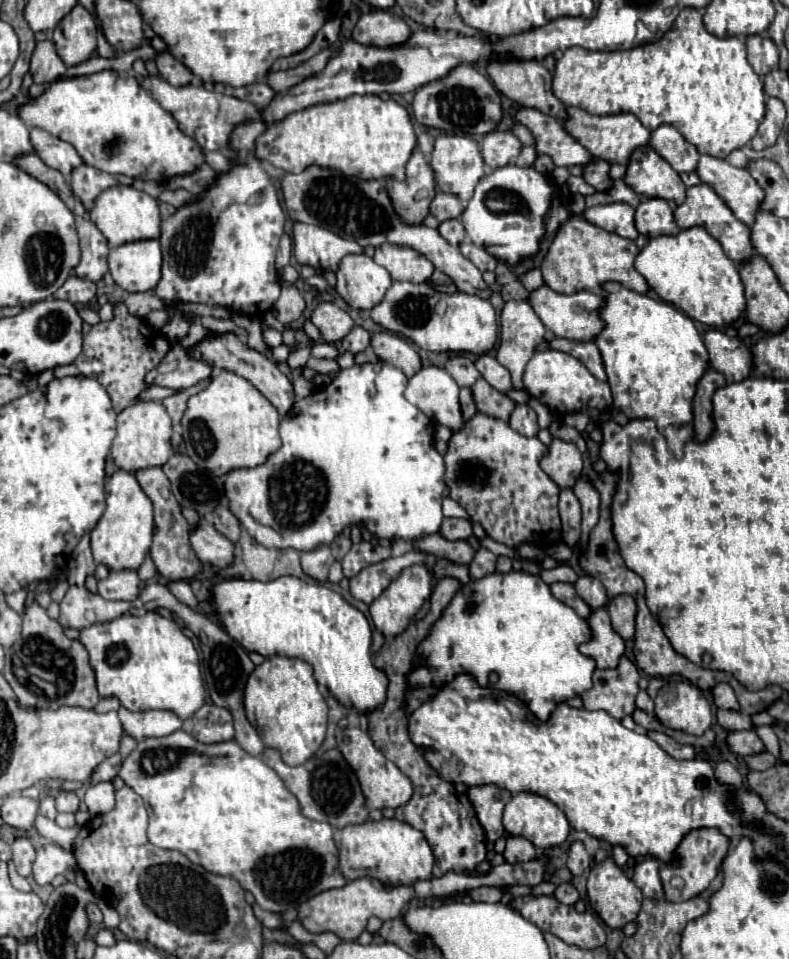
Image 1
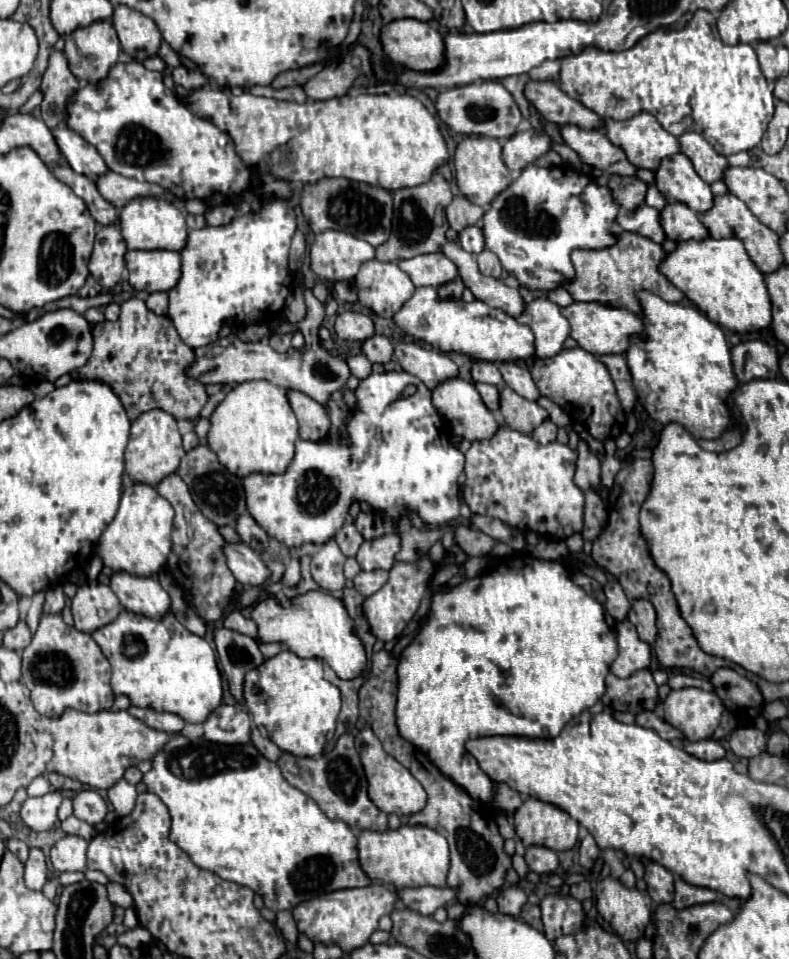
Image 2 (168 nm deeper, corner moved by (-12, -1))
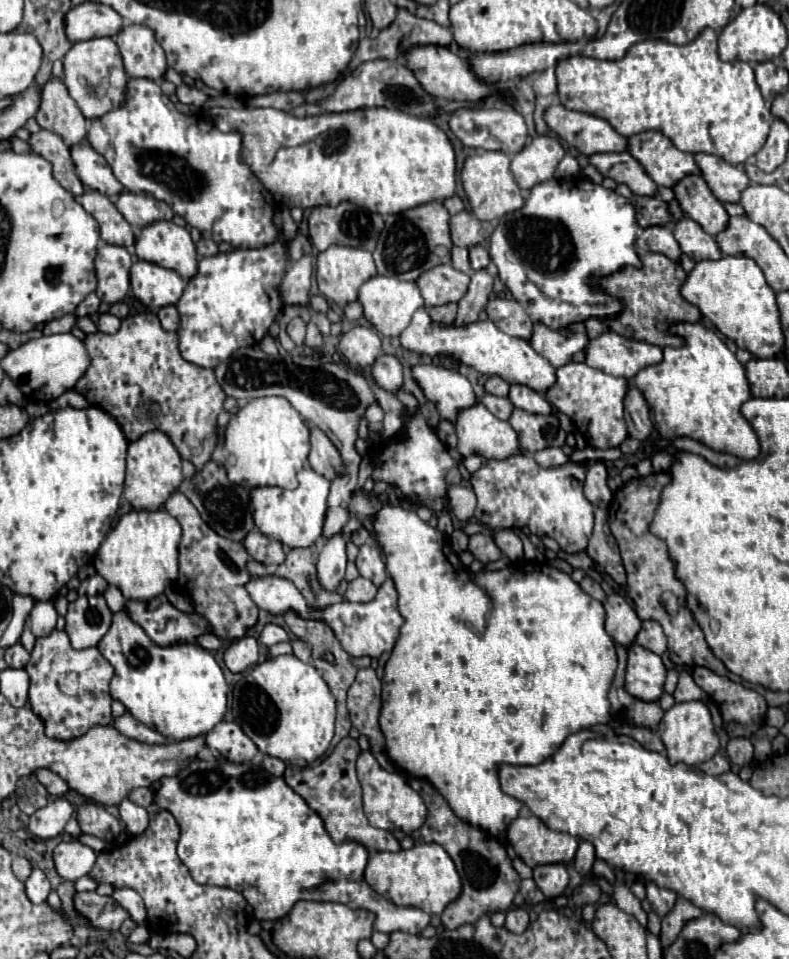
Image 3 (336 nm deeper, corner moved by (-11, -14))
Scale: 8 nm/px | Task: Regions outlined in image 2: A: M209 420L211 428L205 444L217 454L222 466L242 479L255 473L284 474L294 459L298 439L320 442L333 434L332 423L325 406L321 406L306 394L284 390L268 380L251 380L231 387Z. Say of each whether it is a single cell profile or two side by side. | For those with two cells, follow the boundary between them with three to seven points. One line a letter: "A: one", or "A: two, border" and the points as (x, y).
A: two, border (287, 391), (287, 399), (297, 420), (300, 438)

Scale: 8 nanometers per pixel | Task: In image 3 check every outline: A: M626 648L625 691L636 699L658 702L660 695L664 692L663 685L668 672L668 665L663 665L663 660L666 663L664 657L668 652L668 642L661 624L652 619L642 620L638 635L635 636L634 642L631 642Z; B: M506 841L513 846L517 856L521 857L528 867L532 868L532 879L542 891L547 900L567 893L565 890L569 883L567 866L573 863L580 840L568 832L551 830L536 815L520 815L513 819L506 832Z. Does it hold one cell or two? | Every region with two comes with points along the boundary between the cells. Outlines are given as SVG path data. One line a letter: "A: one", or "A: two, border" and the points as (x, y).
A: two, border (634, 642), (649, 650), (663, 657)
B: two, border (567, 865), (555, 862), (537, 864), (532, 868)

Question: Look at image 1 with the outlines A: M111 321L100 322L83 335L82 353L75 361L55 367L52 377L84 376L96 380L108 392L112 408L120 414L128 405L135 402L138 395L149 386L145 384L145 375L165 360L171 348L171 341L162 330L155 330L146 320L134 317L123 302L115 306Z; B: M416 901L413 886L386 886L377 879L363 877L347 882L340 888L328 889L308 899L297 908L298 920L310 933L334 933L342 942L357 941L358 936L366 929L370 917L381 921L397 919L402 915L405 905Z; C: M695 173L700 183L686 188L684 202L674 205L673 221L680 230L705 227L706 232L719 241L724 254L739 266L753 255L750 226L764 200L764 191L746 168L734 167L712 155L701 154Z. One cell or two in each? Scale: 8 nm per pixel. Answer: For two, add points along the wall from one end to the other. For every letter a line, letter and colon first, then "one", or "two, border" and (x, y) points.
A: one
B: one
C: two, border (700, 182), (705, 182), (731, 212), (749, 226)

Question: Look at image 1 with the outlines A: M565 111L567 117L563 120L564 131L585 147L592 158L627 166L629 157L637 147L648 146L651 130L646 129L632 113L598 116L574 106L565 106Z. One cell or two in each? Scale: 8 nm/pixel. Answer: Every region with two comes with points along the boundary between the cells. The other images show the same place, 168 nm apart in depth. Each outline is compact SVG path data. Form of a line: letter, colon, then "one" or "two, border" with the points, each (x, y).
A: one

